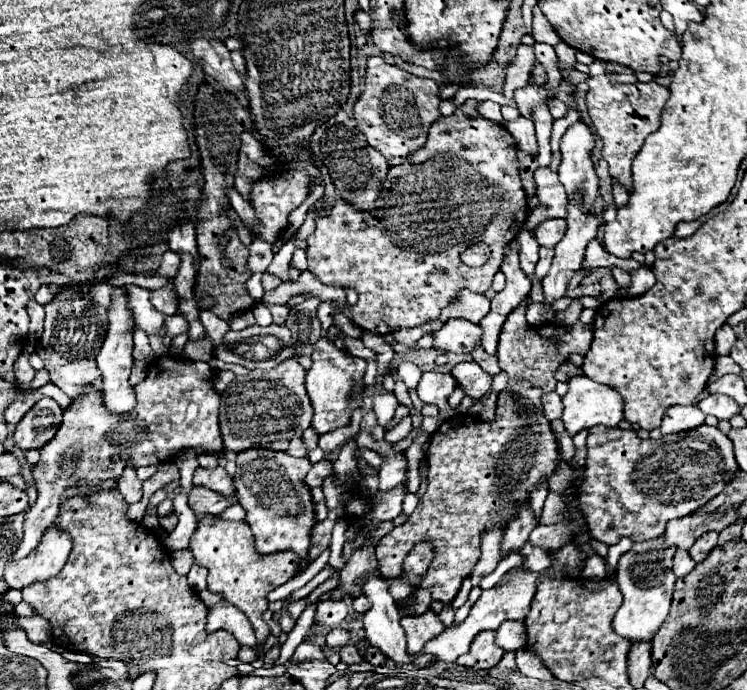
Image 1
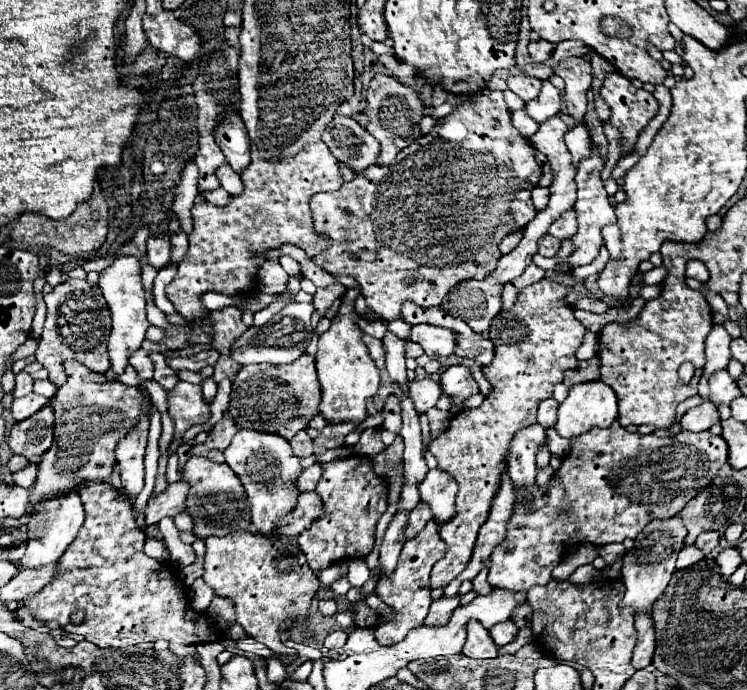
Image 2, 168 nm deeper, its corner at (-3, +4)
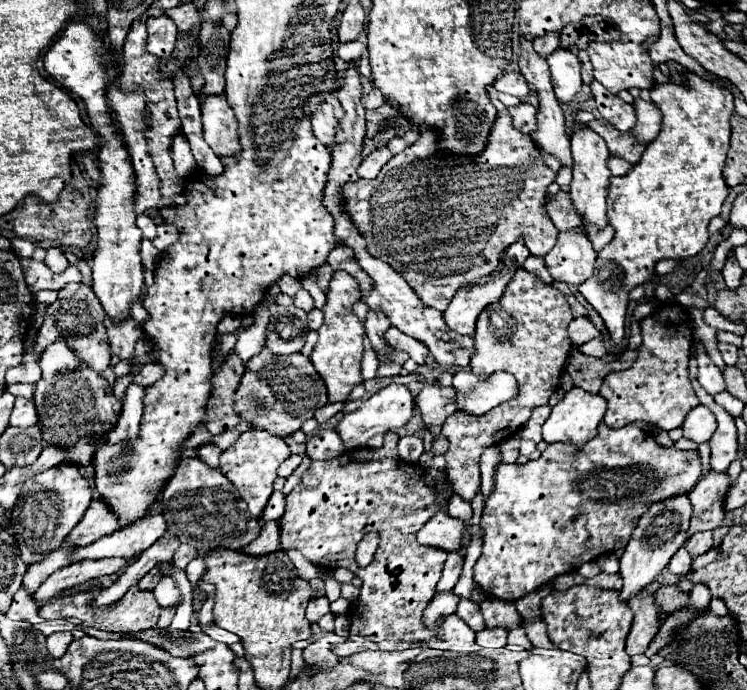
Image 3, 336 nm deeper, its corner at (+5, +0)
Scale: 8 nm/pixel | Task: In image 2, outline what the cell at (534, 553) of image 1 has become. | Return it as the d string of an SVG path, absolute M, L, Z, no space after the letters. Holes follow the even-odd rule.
M614 421L610 427L606 429L600 429L600 427L594 427L590 429L588 433L584 435L578 435L570 441L570 453L564 457L562 465L554 471L550 483L546 485L546 489L538 487L538 485L532 485L528 487L526 491L532 493L532 505L526 503L526 497L524 495L516 495L514 499L514 511L512 511L512 517L508 519L508 527L506 527L506 537L504 541L492 551L492 571L488 575L488 583L492 587L498 587L498 589L508 589L508 591L528 591L530 587L534 585L546 585L550 581L550 573L554 571L554 567L558 563L562 563L564 555L568 555L570 549L576 549L578 545L594 545L594 547L602 547L602 545L608 545L608 543L622 543L624 539L634 539L652 519L666 519L666 517L672 517L676 513L680 513L680 509L690 501L694 499L704 487L710 485L710 481L716 477L718 469L728 461L728 445L726 441L720 437L720 435L714 435L710 431L702 431L702 433L688 433L688 431L682 431L678 433L676 437L657 437L655 434L642 435L638 432L628 433L624 427L620 427L618 421Z

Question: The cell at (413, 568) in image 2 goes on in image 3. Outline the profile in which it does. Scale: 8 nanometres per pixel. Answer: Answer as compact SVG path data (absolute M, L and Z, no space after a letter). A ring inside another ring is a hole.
M388 431L384 435L382 449L356 449L356 451L346 451L346 455L340 455L330 461L312 461L310 469L302 475L302 481L288 495L288 507L280 517L282 549L284 551L296 549L310 563L324 569L346 567L356 577L362 579L360 601L352 603L350 611L354 613L348 615L350 637L346 639L346 643L332 647L332 651L338 657L350 657L362 651L406 649L406 647L412 647L412 641L424 641L428 647L452 649L458 653L476 653L480 651L480 645L476 643L476 633L456 614L444 619L444 625L440 627L438 633L432 633L422 625L420 615L424 613L428 601L436 593L434 589L440 579L448 553L444 549L420 545L416 541L416 533L420 531L420 527L432 517L432 513L436 513L436 501L434 501L432 489L428 489L424 483L424 469L418 463L406 463L398 457L398 451L396 451L398 439L400 437L394 431ZM370 531L378 533L380 545L376 549L372 563L366 569L360 569L354 561L356 545Z

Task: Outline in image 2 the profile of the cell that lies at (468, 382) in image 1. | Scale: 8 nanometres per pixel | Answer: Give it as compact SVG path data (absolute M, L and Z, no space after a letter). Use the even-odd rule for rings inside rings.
M454 365L454 367L448 367L442 375L440 375L440 387L442 387L442 393L452 397L452 407L450 407L450 413L456 415L464 409L464 401L478 393L478 383L472 379L468 367L464 365Z

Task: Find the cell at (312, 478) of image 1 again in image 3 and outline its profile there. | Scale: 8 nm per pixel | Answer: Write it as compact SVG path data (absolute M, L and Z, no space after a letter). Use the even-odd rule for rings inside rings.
M274 491L266 509L264 509L264 521L268 519L280 519L282 513L284 513L284 507L286 507L286 495L282 491Z

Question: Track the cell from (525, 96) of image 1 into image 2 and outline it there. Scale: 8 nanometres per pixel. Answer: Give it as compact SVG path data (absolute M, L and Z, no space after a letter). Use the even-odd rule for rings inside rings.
M518 75L518 77L510 77L508 81L508 89L514 91L516 95L520 95L524 101L532 101L538 97L542 81L530 75Z

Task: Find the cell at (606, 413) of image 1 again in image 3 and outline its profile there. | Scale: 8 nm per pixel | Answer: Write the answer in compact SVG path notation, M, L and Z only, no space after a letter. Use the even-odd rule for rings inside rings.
M570 389L564 399L552 407L550 417L542 427L542 437L548 443L564 441L574 445L584 445L584 441L596 437L598 425L606 413L608 401L598 393L588 393L584 389Z

